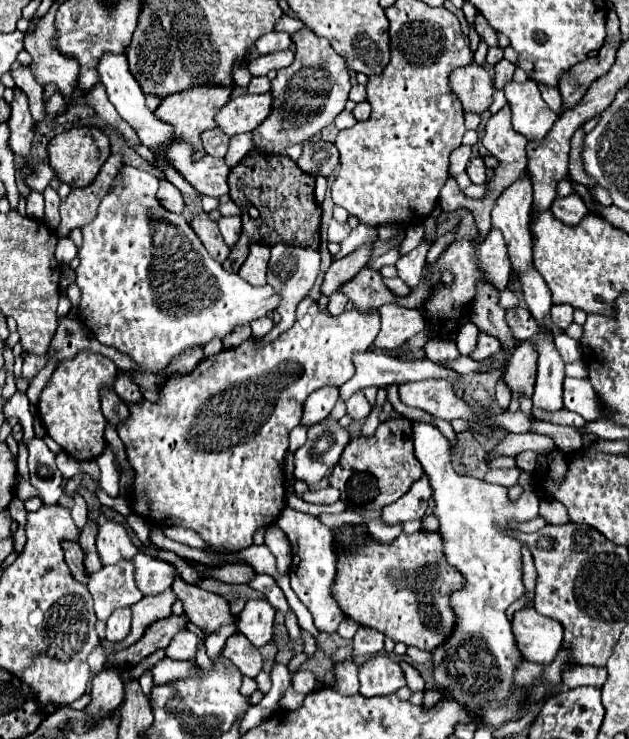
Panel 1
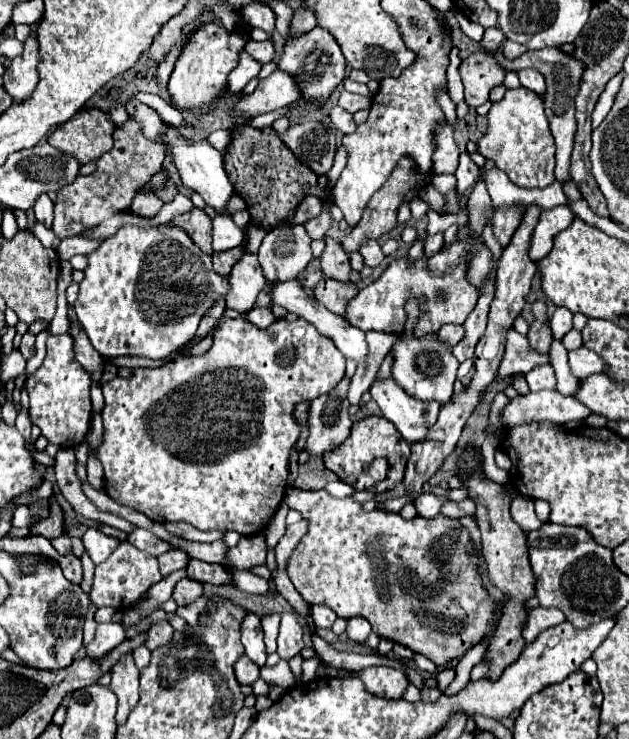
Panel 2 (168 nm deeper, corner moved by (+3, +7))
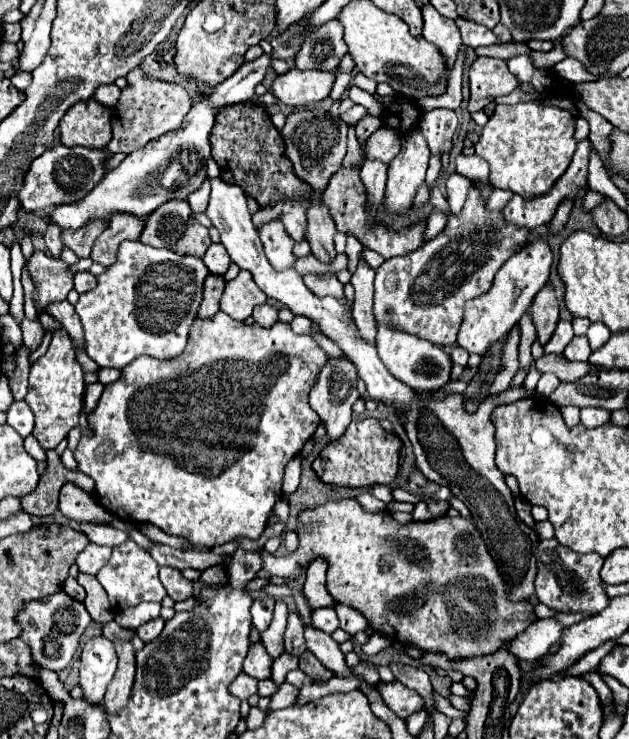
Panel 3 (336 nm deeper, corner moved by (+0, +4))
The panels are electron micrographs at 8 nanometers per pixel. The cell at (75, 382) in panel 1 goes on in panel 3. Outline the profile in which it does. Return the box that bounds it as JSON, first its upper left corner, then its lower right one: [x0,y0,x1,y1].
[25,328,85,450]

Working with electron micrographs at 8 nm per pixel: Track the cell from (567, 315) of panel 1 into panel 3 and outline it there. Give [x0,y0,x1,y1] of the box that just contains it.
[543,320,575,354]

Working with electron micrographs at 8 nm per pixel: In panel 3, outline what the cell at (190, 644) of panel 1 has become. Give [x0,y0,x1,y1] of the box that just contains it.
[137,618,165,644]

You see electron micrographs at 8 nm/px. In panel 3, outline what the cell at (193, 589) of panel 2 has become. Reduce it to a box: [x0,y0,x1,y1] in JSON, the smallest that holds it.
[159,568,193,602]

